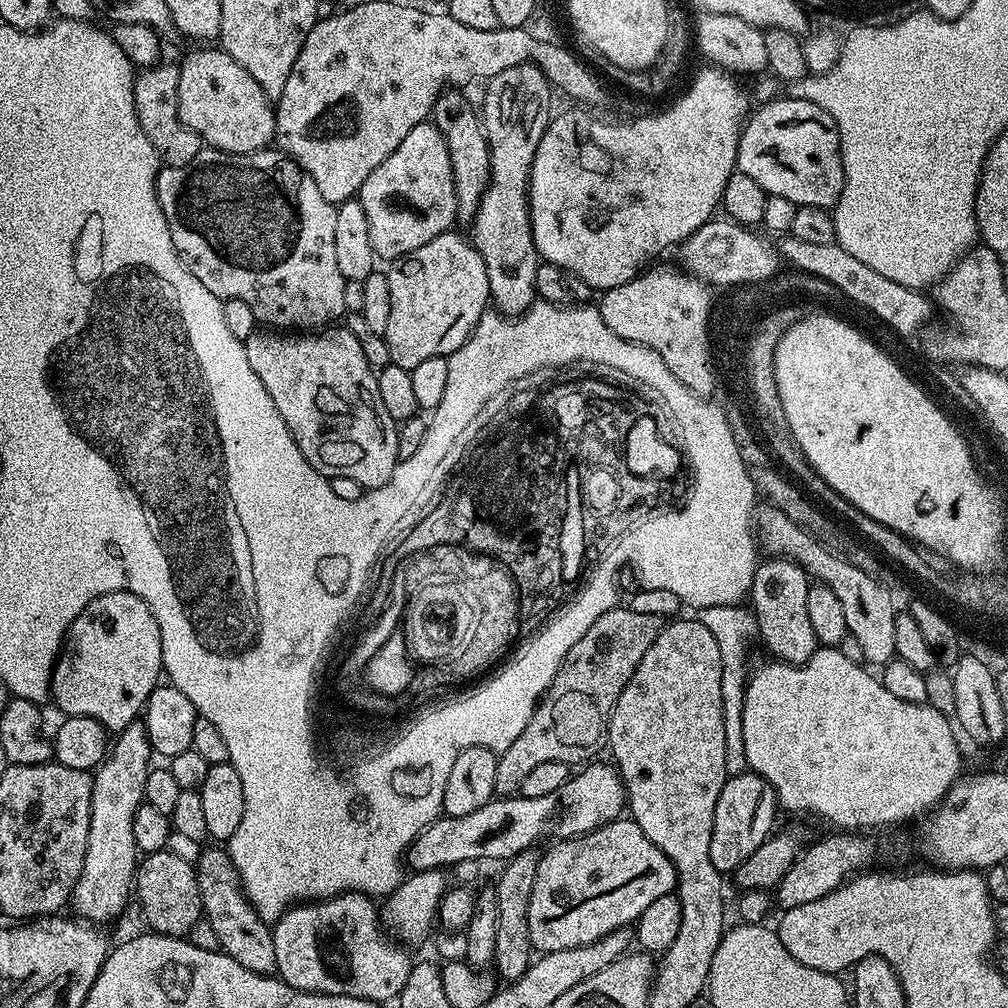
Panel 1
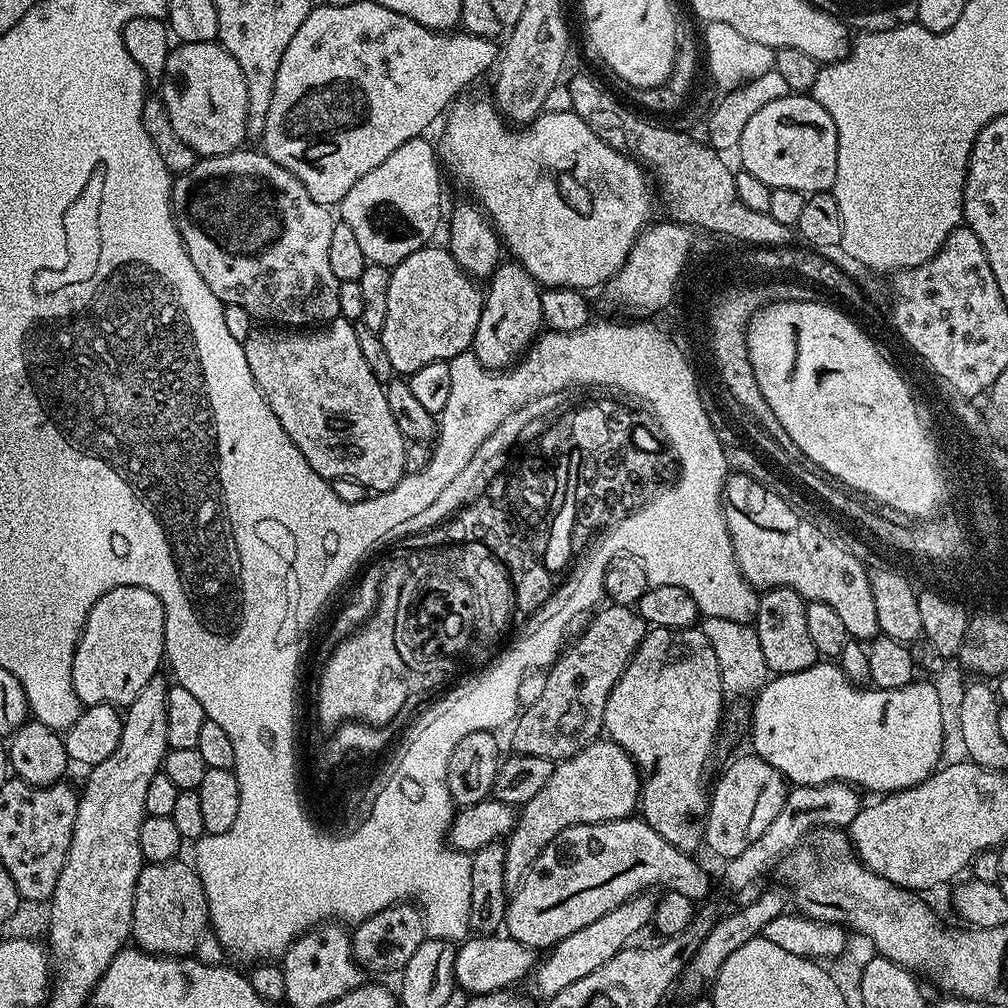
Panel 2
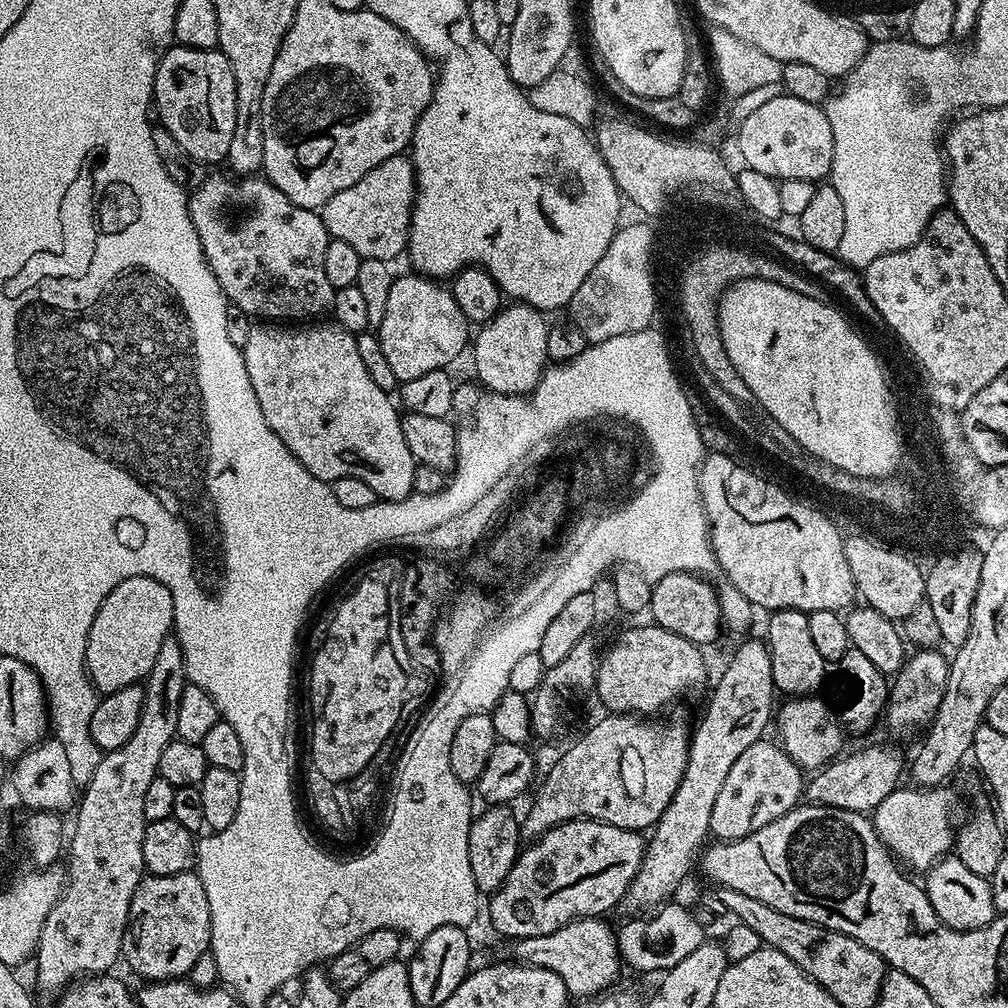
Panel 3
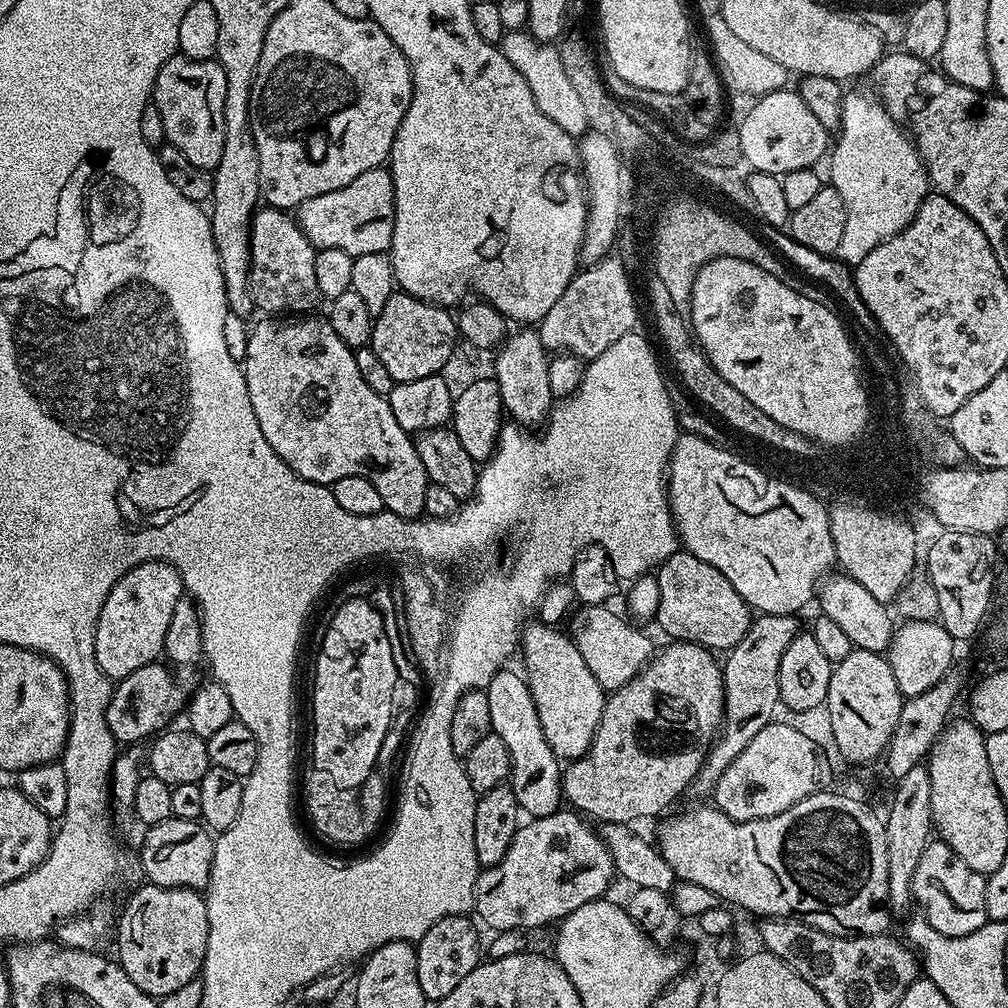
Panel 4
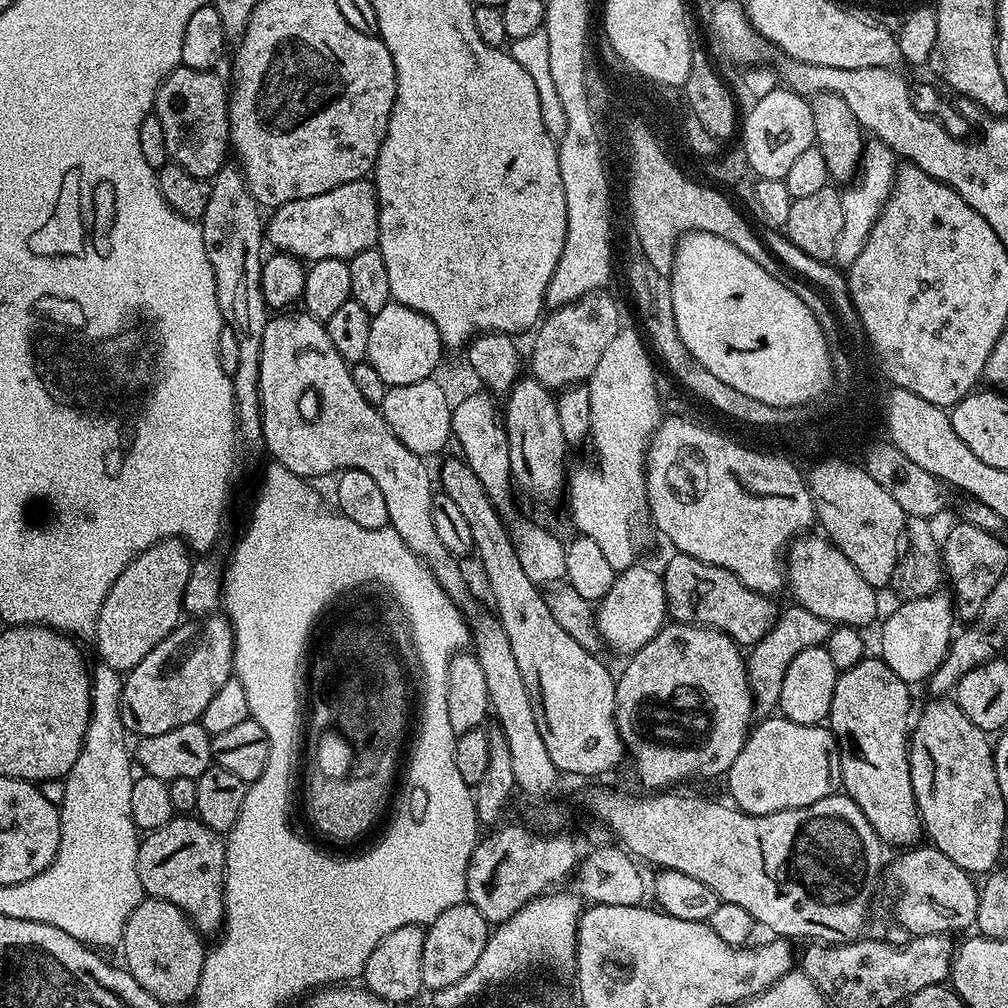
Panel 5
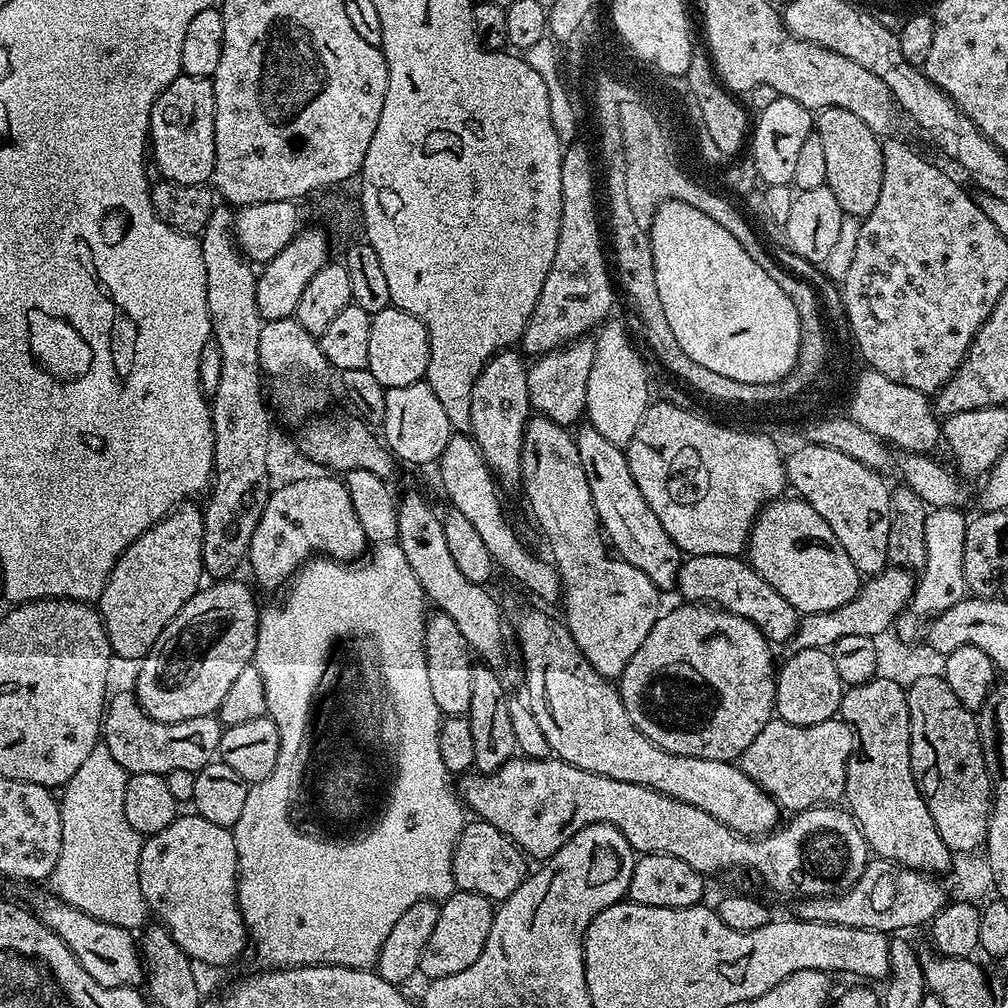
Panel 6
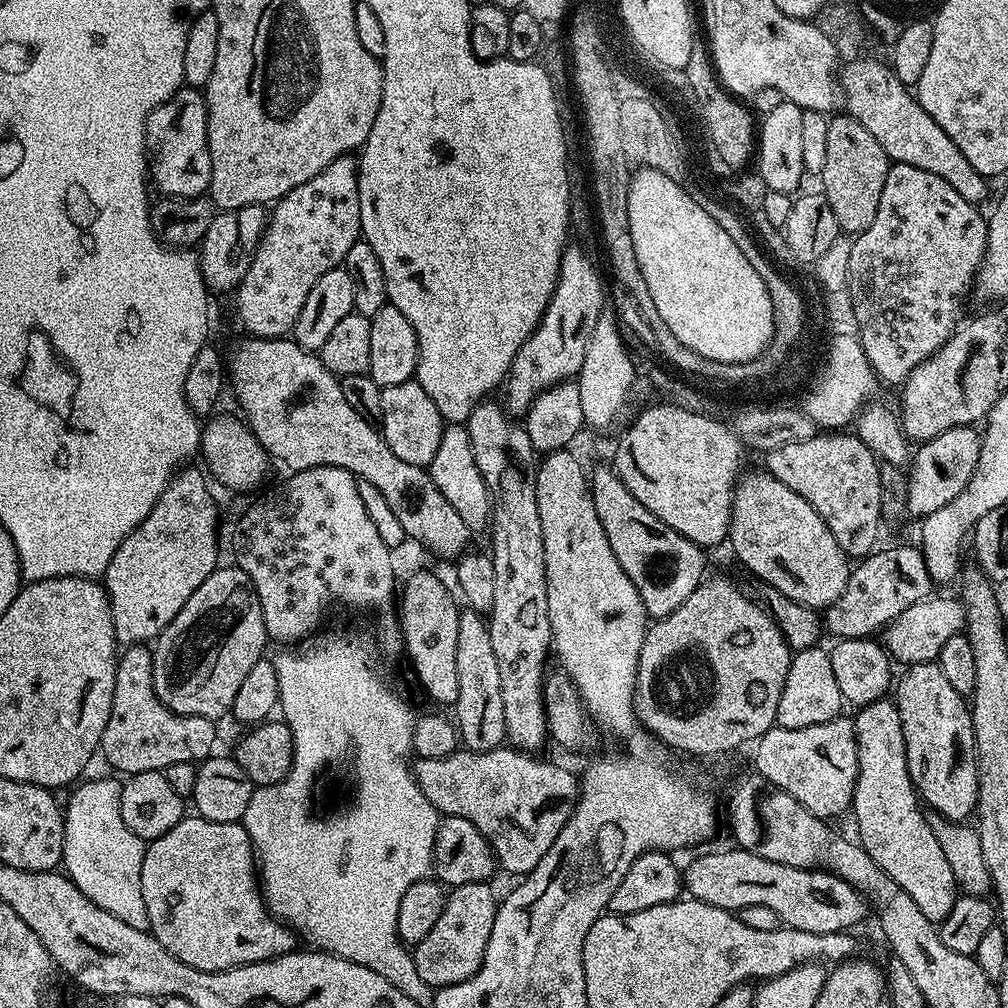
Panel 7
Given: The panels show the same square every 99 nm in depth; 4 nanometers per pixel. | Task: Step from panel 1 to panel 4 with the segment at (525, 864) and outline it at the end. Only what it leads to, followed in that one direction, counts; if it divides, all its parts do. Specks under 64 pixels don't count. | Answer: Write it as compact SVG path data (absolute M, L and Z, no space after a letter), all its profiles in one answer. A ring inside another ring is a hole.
M685 640L668 642L629 684L605 699L602 718L587 756L571 761L562 772L564 800L572 803L569 805L577 813L596 822L632 826L637 823L635 820L667 813L667 808L683 794L684 787L695 781L724 722L722 664L712 656L715 656L713 649L700 644Z

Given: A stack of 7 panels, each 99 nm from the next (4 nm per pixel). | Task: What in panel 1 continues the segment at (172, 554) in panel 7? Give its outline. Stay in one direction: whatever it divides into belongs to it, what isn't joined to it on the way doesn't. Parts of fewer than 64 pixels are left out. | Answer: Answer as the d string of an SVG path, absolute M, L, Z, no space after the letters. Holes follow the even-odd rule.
M107 592L98 598L94 598L90 602L90 606L86 606L86 610L82 610L82 614L78 614L78 618L74 618L74 622L68 627L68 634L64 646L60 649L57 662L52 667L52 691L50 693L50 700L51 703L56 703L64 711L63 715L65 717L85 716L86 718L94 718L102 727L108 729L109 733L118 734L126 726L137 723L141 719L144 711L144 703L150 698L150 694L156 689L157 684L161 683L163 667L164 659L162 658L160 627L154 618L152 607L142 597L135 596L129 592Z

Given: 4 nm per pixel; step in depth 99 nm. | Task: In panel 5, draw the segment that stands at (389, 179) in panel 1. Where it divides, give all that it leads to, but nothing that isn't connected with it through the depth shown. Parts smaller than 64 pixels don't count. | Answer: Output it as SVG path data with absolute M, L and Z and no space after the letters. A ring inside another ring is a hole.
M365 178L346 182L326 194L286 202L266 220L266 240L276 252L286 252L304 262L322 258L351 260L354 254L378 245L378 198L376 186Z

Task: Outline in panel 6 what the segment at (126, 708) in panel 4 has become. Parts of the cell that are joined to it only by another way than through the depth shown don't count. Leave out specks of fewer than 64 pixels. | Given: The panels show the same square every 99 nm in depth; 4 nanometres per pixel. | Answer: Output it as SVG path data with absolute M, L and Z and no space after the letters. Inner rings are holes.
M240 578L217 580L201 587L158 634L158 642L139 661L136 700L150 718L177 724L190 718L219 713L222 698L238 674L253 663L261 609Z

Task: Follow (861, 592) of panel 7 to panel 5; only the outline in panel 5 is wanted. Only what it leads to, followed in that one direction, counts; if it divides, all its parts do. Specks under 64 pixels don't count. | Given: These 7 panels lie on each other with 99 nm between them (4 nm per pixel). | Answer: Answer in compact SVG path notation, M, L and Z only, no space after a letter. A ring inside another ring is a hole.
M791 606L779 613L774 626L759 642L751 645L746 656L748 685L752 687L754 708L761 717L767 718L777 711L782 694L782 678L786 678L786 666L802 654L802 650L821 647L832 633L833 625L818 614L799 606ZM752 652L752 653L751 653ZM761 712L761 713L760 713Z

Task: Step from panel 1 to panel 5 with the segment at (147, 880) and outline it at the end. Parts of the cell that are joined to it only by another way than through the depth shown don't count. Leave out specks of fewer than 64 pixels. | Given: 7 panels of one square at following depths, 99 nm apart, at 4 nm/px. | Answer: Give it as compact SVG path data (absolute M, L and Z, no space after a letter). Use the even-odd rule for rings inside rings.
M144 898L130 914L120 939L122 949L124 948L122 964L138 982L138 986L142 986L142 990L150 993L155 1000L160 1001L161 1005L187 1005L192 997L196 995L198 982L202 978L206 944L203 944L200 940L203 940L201 933L196 931L188 916L182 910L178 910L178 906L174 906L165 900Z

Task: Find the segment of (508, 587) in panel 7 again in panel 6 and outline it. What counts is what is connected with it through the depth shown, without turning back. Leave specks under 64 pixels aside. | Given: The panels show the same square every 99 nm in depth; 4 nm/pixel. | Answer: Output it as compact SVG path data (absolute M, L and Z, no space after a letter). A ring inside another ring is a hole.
M519 351L495 352L482 366L470 394L470 435L493 475L503 487L505 484L508 488L514 487L515 484L517 487L521 483L524 428L528 425L532 407L528 397L528 370L529 365Z

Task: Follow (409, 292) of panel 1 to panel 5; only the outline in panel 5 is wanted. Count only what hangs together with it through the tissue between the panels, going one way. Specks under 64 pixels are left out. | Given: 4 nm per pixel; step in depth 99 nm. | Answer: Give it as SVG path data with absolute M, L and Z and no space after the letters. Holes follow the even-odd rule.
M395 302L372 313L367 363L378 370L382 382L389 386L410 386L410 382L429 379L440 364L440 355L445 352L438 326L434 326L426 314L418 314L418 310L410 310L410 306Z

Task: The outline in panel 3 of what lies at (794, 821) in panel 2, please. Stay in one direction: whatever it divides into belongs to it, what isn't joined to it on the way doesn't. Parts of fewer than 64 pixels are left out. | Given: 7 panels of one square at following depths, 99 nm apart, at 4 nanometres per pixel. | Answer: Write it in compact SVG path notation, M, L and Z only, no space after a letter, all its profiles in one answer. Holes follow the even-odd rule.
M868 746L837 757L819 769L805 785L805 797L811 802L831 808L854 810L865 814L875 811L901 783L900 775L906 772L906 756L896 748Z

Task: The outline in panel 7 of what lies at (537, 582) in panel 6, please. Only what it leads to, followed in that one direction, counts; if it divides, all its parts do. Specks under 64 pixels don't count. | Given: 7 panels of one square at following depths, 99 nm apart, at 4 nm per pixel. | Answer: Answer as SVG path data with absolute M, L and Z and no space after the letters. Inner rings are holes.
M452 422L445 427L430 471L434 486L442 490L446 502L454 506L454 511L461 516L462 522L469 530L489 527L492 519L492 496L488 493L486 482L478 470L478 462L474 460L474 446L470 446L470 434L463 423Z

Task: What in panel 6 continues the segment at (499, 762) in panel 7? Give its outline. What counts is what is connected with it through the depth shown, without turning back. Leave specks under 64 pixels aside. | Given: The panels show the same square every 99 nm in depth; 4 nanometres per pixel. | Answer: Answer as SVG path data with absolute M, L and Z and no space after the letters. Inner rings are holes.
M513 758L498 770L483 774L464 774L459 780L458 795L461 801L471 811L473 808L476 811L473 813L479 819L502 830L502 834L514 841L525 857L533 861L536 859L536 862L543 862L553 856L570 837L578 834L578 830L591 824L612 824L624 835L626 842L630 842L633 853L670 854L674 858L682 858L682 862L687 862L695 872L701 874L724 872L727 868L749 868L764 879L766 887L773 888L780 896L811 898L838 897L853 888L870 859L870 849L862 830L852 813L840 806L803 808L788 818L792 820L785 819L775 832L749 838L739 836L734 830L722 826L718 818L710 818L710 814L706 814L706 810L698 810L698 806L678 802L664 792L655 792L653 788L618 782L602 774L590 774L590 770L578 770L578 766L570 766L565 760Z

